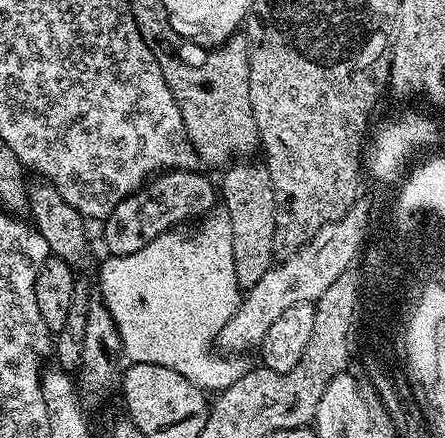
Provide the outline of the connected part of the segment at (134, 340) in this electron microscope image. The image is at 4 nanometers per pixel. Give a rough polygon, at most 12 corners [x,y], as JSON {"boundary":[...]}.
{"boundary":[[232,225],[171,229],[98,271],[130,363],[220,393],[236,313]]}

